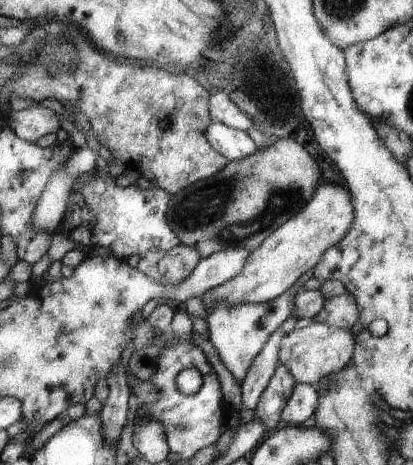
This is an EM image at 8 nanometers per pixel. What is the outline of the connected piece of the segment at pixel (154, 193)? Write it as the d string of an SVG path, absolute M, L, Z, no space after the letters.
M97 169L96 172L98 178L84 184L80 192L72 193L69 198L68 213L60 225L65 236L70 236L79 244L110 248L116 257L123 259L128 259L134 254L140 256L144 252L167 251L181 244L181 239L177 237L167 218L169 202L172 200L172 195L168 191L158 187L141 189L134 184L126 188L118 187L115 183L116 178L110 173L103 173Z

